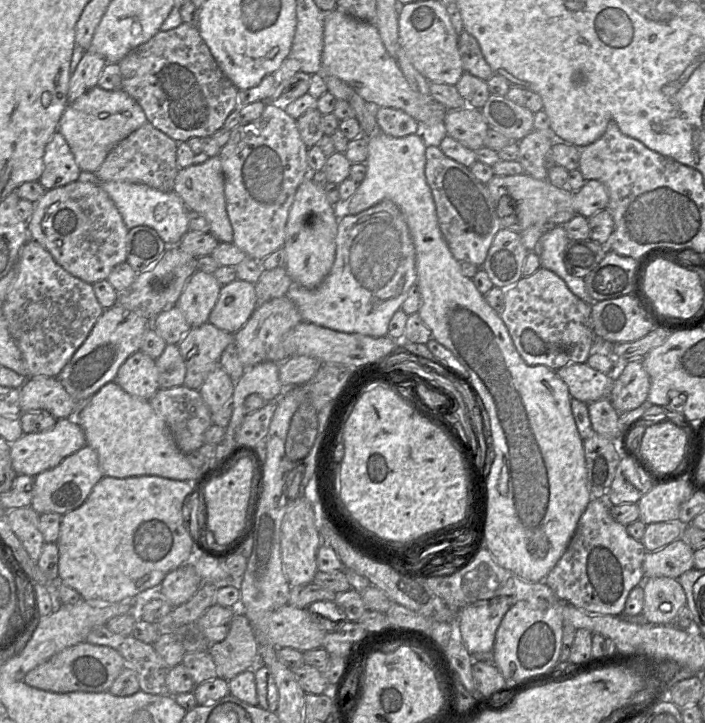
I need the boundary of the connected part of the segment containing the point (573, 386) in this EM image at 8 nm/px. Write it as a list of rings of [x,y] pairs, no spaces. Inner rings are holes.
[[[587,363],[568,364],[556,373],[568,386],[572,398],[586,404],[610,398],[613,374],[600,372]]]

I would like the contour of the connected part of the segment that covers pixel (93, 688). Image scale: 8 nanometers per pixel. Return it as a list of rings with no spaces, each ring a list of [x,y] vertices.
[[[79,642],[28,671],[23,681],[29,686],[53,693],[105,692],[124,667],[125,660],[117,650],[109,646]]]

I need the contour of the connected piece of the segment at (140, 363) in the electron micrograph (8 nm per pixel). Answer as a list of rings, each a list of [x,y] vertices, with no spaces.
[[[142,351],[135,352],[120,366],[115,382],[127,393],[150,400],[160,388],[156,361]]]

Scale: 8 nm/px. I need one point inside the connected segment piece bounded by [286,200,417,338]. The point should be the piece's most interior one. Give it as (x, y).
(374, 268)

